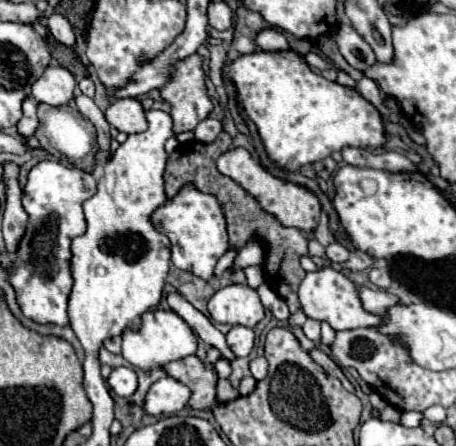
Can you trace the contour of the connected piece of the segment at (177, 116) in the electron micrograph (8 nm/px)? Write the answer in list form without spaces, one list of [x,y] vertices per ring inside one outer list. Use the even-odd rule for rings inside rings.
[[[193,54],[177,64],[171,80],[161,88],[163,100],[171,106],[173,130],[177,134],[195,130],[195,126],[205,120],[213,108],[203,84],[203,76],[205,72],[201,68],[201,58]]]

